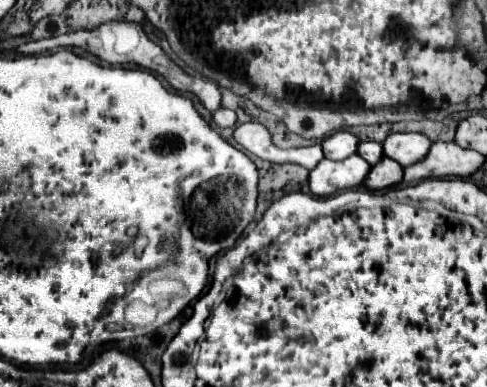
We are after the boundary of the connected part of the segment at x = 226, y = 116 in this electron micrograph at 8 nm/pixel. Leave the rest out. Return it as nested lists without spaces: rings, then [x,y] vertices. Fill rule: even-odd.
[[[217,109],[213,113],[213,121],[219,125],[219,127],[235,127],[237,123],[237,113],[231,111],[231,109]]]

